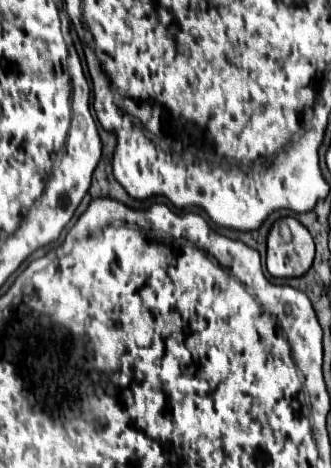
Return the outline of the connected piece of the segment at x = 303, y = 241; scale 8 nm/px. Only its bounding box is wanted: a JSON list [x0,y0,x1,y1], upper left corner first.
[267,218,315,278]

